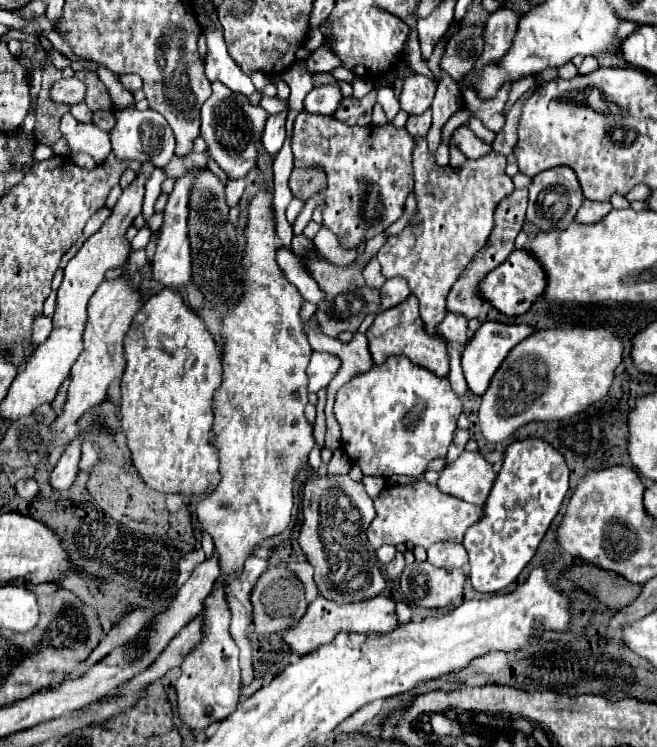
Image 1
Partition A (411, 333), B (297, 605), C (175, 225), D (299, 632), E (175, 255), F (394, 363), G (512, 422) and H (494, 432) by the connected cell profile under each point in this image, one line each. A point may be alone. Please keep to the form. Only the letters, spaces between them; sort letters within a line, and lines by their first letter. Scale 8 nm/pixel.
A
B
C E
D
F
G H

